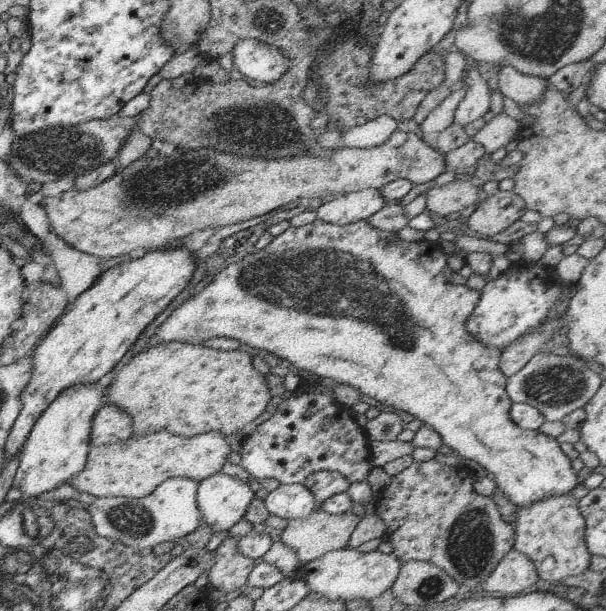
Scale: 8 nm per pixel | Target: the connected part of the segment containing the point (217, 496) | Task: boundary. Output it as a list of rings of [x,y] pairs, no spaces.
[[[219,472],[199,483],[196,500],[202,520],[209,524],[215,533],[227,534],[231,527],[245,518],[249,504],[255,500],[255,492],[241,479]]]

